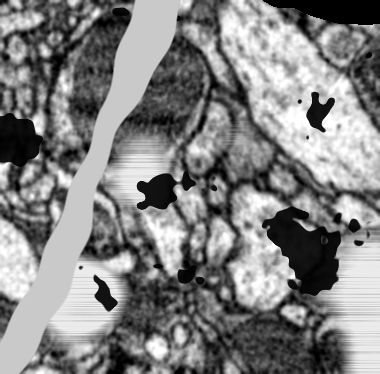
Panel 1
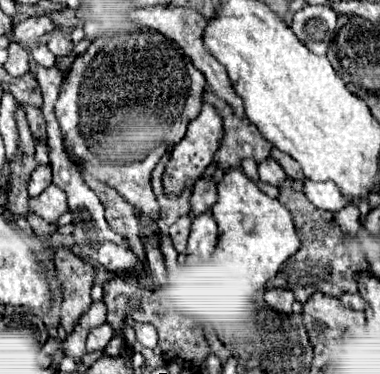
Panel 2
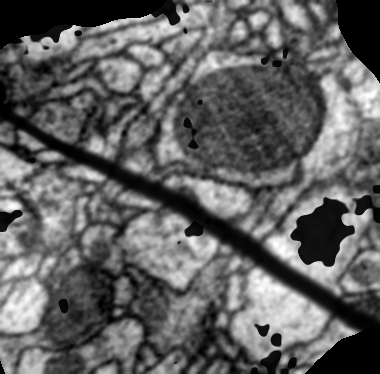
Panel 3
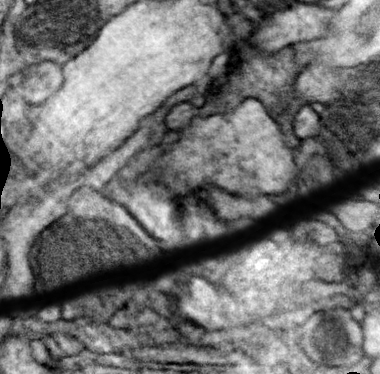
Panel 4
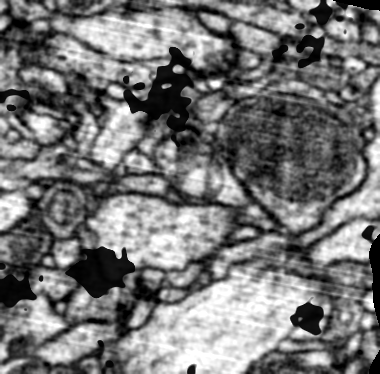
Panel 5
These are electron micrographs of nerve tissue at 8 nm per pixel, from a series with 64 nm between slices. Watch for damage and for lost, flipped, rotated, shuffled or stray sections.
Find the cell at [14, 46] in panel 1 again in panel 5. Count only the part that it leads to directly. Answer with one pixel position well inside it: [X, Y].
[337, 29]

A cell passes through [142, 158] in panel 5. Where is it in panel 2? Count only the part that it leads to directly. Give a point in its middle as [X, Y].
[179, 233]

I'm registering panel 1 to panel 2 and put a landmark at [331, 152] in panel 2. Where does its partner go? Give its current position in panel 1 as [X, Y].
[343, 164]

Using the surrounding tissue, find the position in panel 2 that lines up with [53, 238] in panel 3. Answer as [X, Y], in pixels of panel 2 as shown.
[204, 345]

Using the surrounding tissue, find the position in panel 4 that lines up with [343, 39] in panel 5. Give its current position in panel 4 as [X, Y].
[65, 341]

